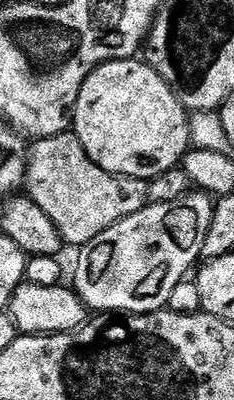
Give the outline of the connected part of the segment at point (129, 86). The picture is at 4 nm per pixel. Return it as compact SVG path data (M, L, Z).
M143 59L110 61L97 66L90 73L77 95L73 110L73 132L81 147L85 147L85 155L89 155L97 167L116 177L136 177L145 182L176 168L187 150L192 148L188 110L184 109L165 79L161 79L161 75L157 75L157 71L153 71L153 67Z

